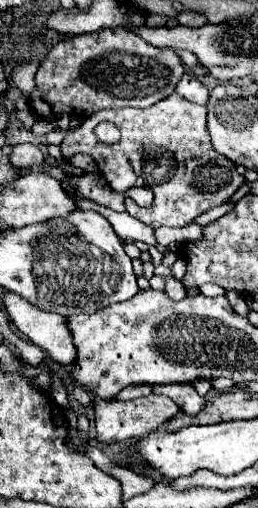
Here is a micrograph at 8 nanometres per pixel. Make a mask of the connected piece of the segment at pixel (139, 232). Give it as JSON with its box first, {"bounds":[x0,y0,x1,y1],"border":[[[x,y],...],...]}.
{"bounds":[77,199,168,254],"border":[[[86,199],[78,200],[77,202],[78,209],[94,210],[102,216],[106,216],[108,222],[112,224],[112,228],[116,230],[116,234],[118,234],[122,240],[140,240],[140,242],[144,242],[144,244],[156,246],[162,254],[168,251],[166,246],[160,246],[160,244],[154,240],[154,232],[152,232],[150,226],[138,222],[138,220],[132,218],[128,212],[118,214],[118,212],[114,212],[114,210],[110,208],[106,208]]]}

